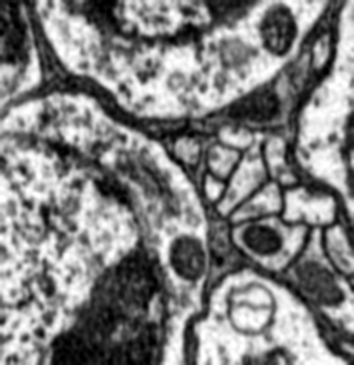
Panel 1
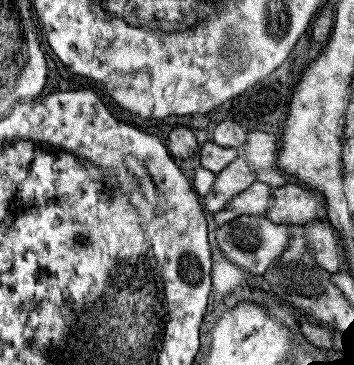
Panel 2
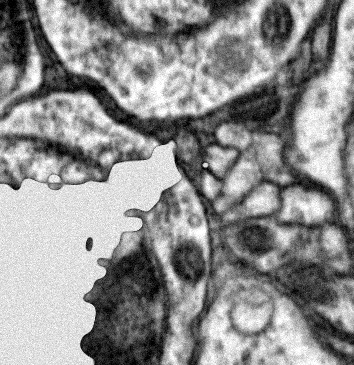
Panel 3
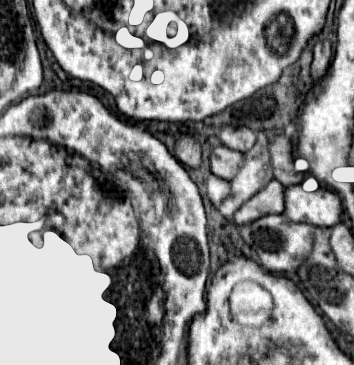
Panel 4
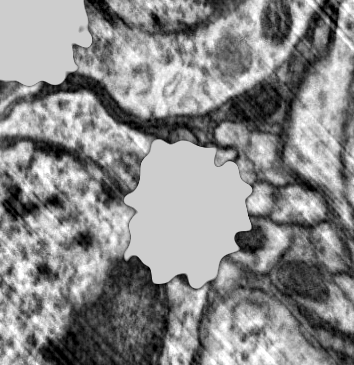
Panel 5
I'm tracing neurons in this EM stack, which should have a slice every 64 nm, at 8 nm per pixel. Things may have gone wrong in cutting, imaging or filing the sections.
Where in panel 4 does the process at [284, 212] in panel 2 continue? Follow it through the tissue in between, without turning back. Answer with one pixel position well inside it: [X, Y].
[306, 204]

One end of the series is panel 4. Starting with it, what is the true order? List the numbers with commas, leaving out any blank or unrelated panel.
4, 1, 3, 5, 2

